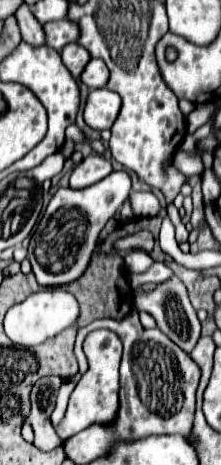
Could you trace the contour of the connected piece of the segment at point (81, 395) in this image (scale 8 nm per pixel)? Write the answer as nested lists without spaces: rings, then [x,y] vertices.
[[[94,330],[84,340],[84,354],[88,358],[88,372],[80,378],[74,392],[68,400],[68,410],[60,426],[56,428],[62,441],[88,428],[90,424],[108,424],[114,420],[114,412],[118,410],[118,368],[122,358],[122,340],[112,330]]]

